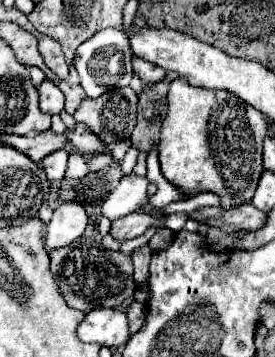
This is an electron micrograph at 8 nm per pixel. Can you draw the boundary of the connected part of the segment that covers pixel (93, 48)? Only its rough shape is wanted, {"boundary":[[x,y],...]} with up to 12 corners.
{"boundary":[[107,28],[83,42],[73,66],[89,98],[129,86],[131,46]]}

